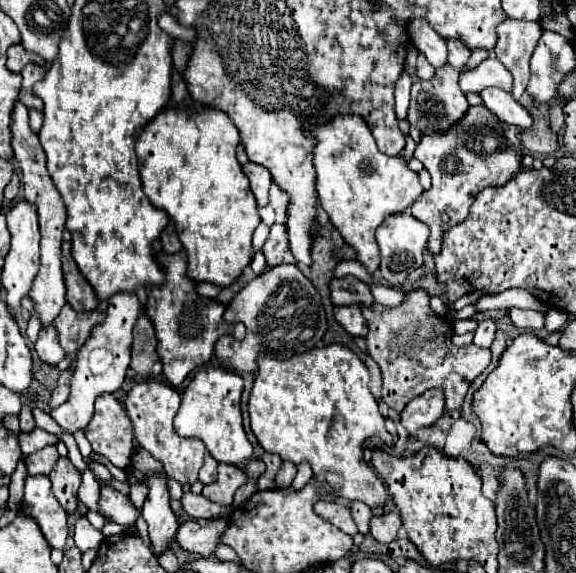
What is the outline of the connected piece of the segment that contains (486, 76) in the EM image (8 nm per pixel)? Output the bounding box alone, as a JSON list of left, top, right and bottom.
[460,57,514,93]

